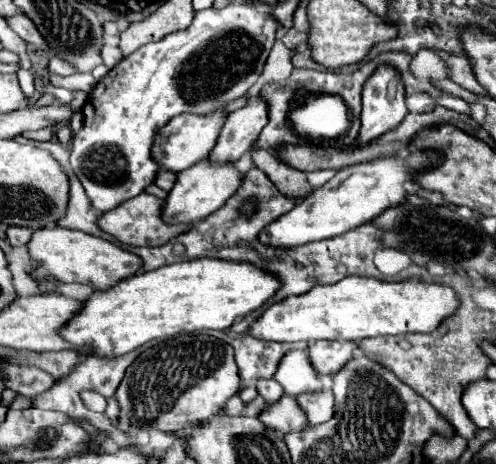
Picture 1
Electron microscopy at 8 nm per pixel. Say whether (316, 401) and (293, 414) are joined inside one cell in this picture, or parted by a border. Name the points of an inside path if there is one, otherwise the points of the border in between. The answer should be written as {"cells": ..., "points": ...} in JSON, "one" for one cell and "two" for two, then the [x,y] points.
{"cells":"two","points":[[295,397],[296,402],[300,405],[300,408],[304,409],[305,415],[308,417],[309,425]]}

